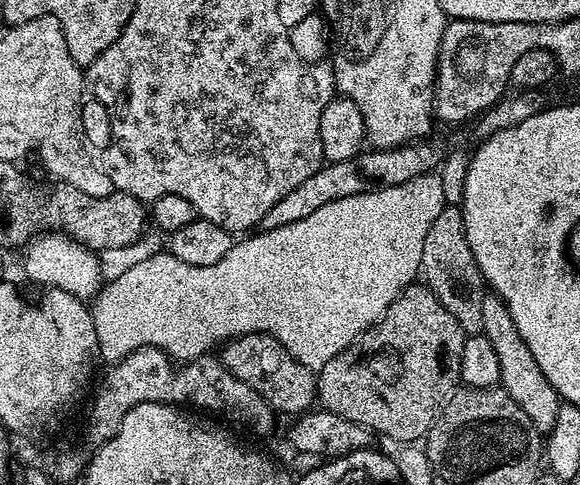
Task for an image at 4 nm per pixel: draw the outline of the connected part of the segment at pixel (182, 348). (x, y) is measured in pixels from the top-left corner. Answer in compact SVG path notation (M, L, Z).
M437 174L418 176L415 180L404 182L401 191L406 192L406 236L402 233L401 226L398 225L397 210L386 208L385 202L382 201L384 199L383 193L361 192L360 194L352 194L352 198L339 198L336 202L328 202L328 206L320 206L320 210L308 214L308 218L300 218L300 222L292 222L292 226L280 226L276 230L268 230L267 232L259 231L257 234L250 234L239 239L232 246L232 250L228 250L228 254L224 254L224 258L220 258L220 262L216 262L216 266L188 266L188 262L180 262L180 258L176 258L170 251L161 250L154 257L137 263L132 270L125 271L120 278L109 281L102 291L94 297L92 311L96 326L96 338L98 339L97 355L101 359L103 356L106 362L117 362L138 348L147 347L159 348L174 362L189 362L209 353L214 340L229 342L240 336L265 334L276 338L276 342L280 342L284 346L284 350L288 350L288 354L292 354L292 358L299 360L304 367L311 370L321 370L325 364L332 362L332 358L336 358L336 354L340 354L353 340L358 339L362 333L368 331L384 315L388 306L392 306L394 299L409 284L413 284L419 279L422 270L422 255L424 254L424 238L428 238L428 230L432 226L432 222L436 218L440 218L440 214L448 205L444 198L444 186Z

